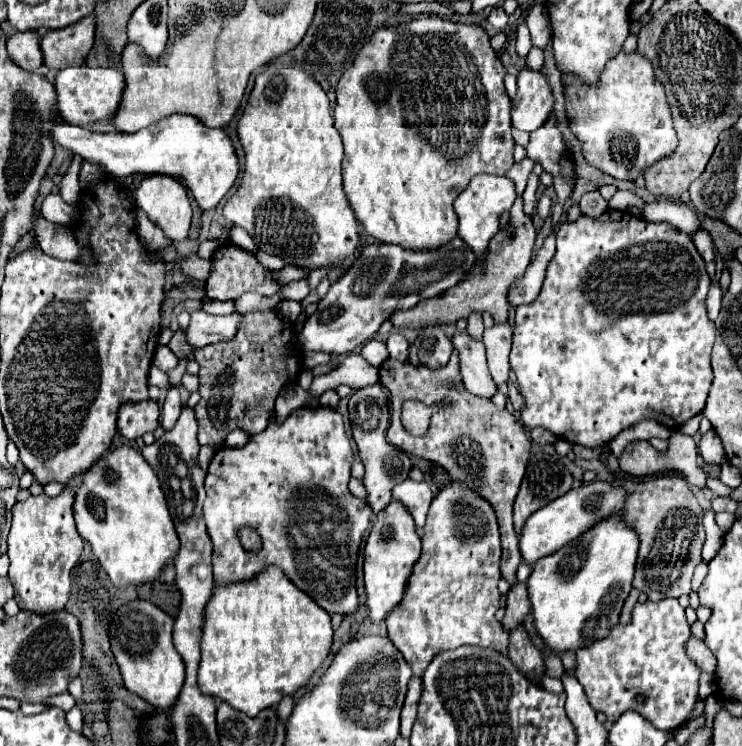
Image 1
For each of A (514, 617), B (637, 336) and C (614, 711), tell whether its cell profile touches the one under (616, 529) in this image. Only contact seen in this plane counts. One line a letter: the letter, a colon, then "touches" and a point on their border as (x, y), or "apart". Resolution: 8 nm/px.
A: touches (529, 597)
B: apart
C: touches (597, 640)

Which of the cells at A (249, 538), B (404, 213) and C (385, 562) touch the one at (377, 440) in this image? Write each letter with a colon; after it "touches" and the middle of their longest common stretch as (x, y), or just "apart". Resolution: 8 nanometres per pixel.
A: apart
B: apart
C: touches (383, 508)

